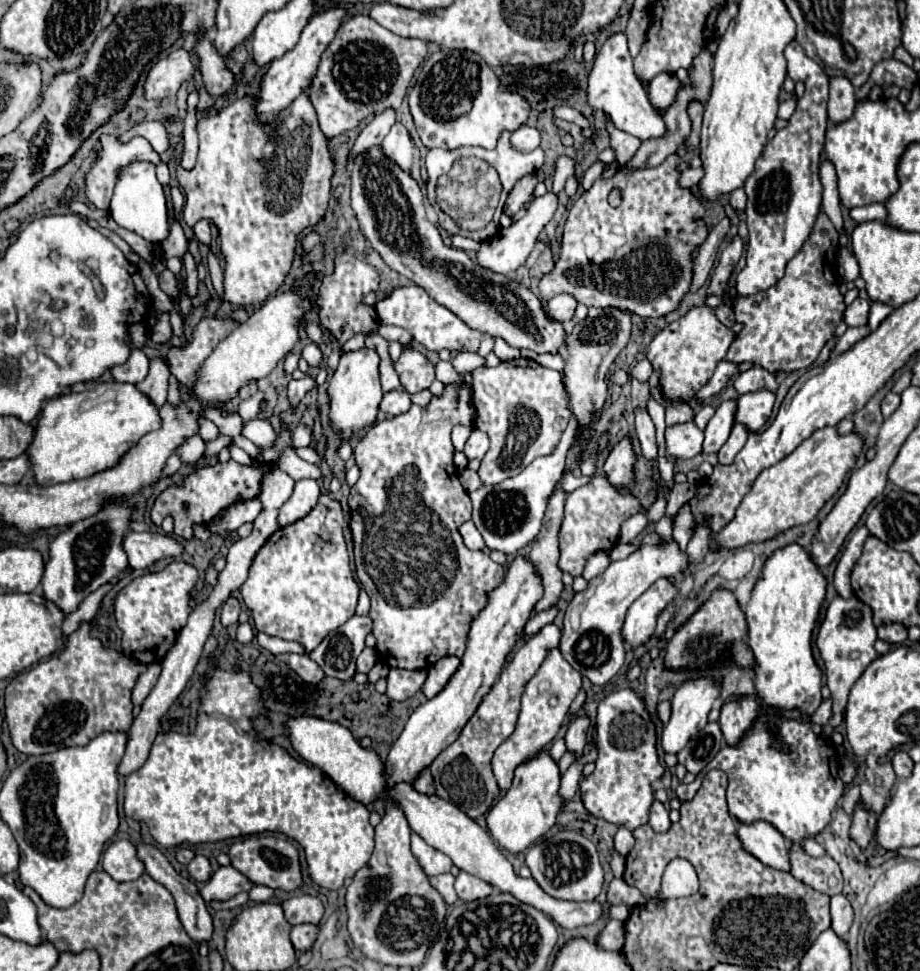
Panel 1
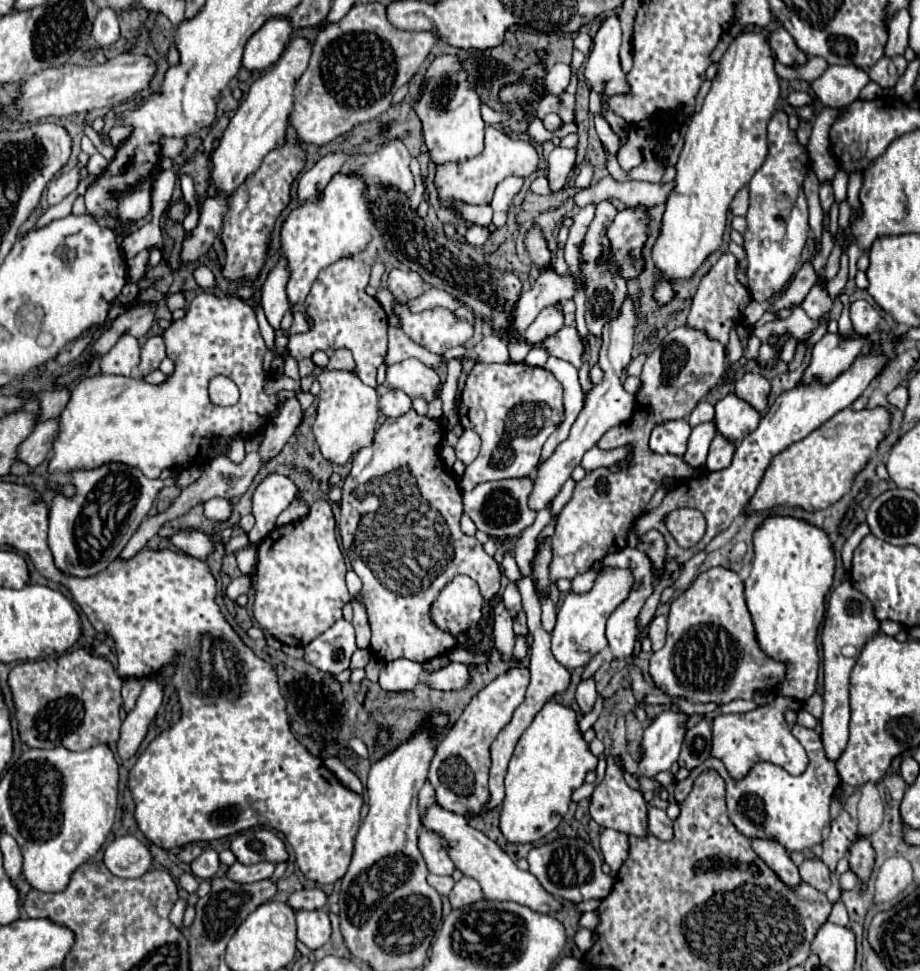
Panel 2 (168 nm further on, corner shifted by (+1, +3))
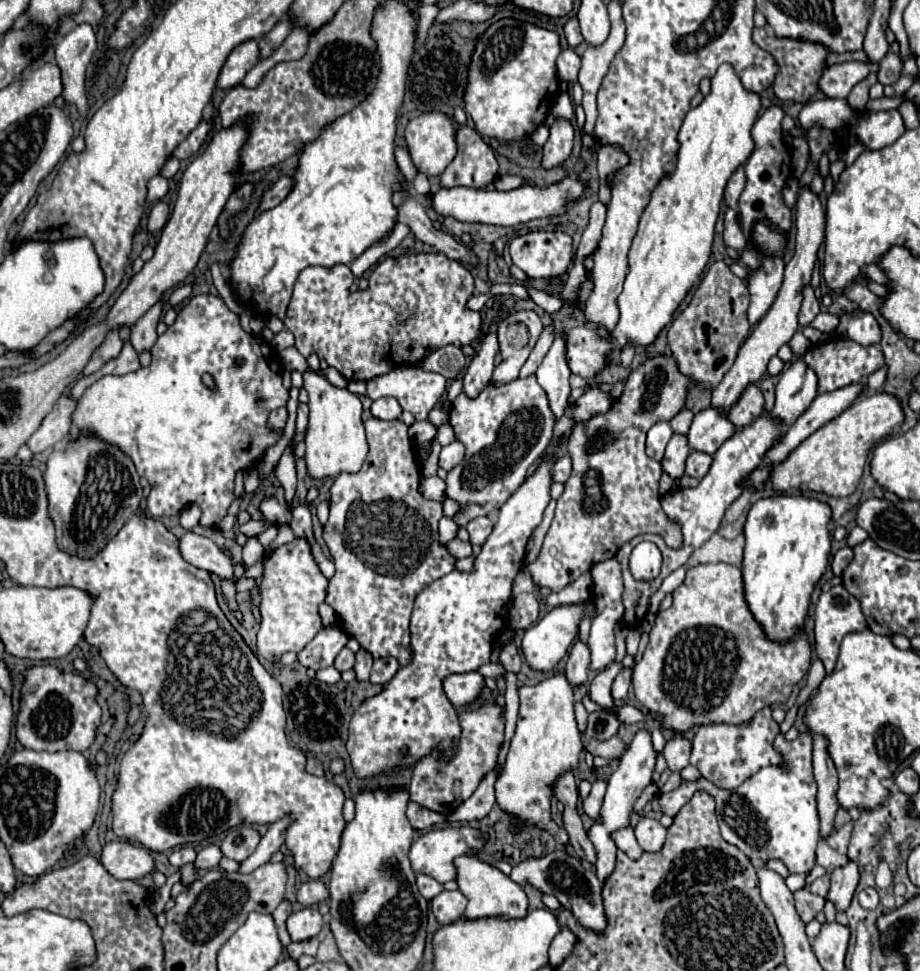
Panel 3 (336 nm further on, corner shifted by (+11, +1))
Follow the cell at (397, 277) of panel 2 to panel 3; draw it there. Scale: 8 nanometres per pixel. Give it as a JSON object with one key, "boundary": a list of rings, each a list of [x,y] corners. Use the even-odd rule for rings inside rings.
{"boundary":[[[418,253],[400,259],[384,259],[370,275],[368,291],[350,291],[354,275],[348,265],[308,267],[300,273],[294,295],[290,299],[284,325],[296,337],[296,349],[308,357],[316,353],[330,367],[336,367],[348,381],[368,381],[384,375],[394,367],[418,365],[426,355],[444,345],[468,345],[478,337],[480,313],[464,307],[468,295],[474,291],[474,277],[470,269],[444,253]]]}

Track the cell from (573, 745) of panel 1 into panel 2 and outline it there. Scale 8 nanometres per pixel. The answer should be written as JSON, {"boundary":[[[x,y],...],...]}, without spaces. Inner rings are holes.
{"boundary":[[[588,677],[588,679],[582,679],[578,683],[578,689],[576,689],[576,701],[582,709],[582,713],[588,713],[596,701],[598,693],[596,693],[596,683],[594,683],[594,677]]]}

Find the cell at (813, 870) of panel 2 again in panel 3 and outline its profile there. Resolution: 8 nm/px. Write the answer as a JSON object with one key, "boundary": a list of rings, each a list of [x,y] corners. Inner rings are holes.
{"boundary":[[[824,875],[824,877],[820,877],[820,879],[816,879],[816,881],[810,883],[810,891],[816,893],[816,895],[820,895],[820,897],[828,895],[828,887],[830,887],[830,875]]]}

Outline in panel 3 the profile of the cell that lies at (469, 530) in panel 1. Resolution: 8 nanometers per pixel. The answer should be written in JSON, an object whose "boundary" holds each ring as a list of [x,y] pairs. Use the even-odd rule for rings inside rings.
{"boundary":[[[442,517],[440,521],[440,537],[442,537],[442,543],[448,543],[452,539],[456,539],[456,533],[458,533],[458,525],[452,517]]]}

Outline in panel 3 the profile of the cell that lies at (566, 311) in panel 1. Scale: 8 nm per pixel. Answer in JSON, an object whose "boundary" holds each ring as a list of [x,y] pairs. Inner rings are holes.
{"boundary":[[[517,311],[506,317],[498,335],[502,349],[502,365],[494,371],[496,385],[514,381],[518,377],[518,371],[534,349],[540,331],[542,321],[535,311]]]}

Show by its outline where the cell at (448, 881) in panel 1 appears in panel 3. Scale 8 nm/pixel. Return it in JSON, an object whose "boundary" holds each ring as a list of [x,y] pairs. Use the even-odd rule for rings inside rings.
{"boundary":[[[418,875],[418,889],[420,889],[420,893],[430,901],[430,899],[434,899],[438,893],[442,893],[444,891],[444,887],[436,881],[436,879],[432,879],[432,877],[428,877],[428,875]]]}

